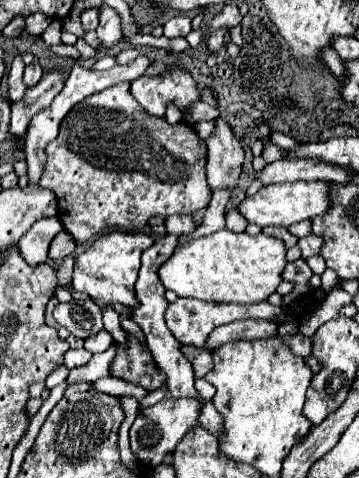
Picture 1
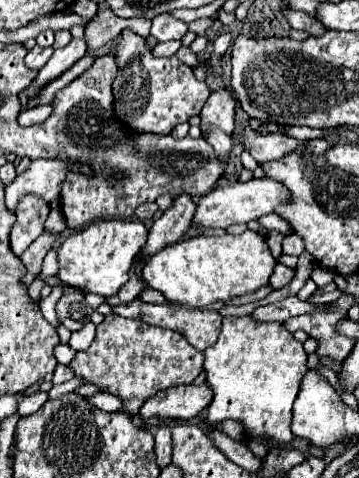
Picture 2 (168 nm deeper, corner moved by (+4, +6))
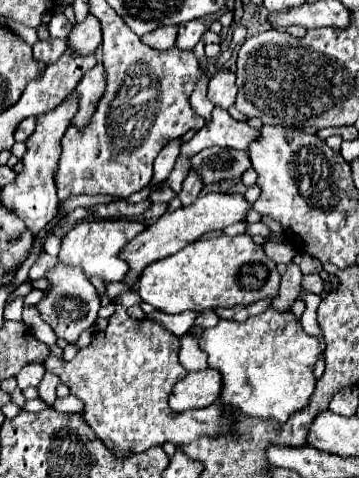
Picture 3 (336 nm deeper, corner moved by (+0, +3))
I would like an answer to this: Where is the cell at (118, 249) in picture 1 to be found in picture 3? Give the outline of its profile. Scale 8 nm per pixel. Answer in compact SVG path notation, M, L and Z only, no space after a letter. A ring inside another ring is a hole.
M112 219L112 221L82 221L74 225L62 239L62 249L60 249L60 263L80 267L88 279L100 277L104 283L116 283L124 281L128 273L128 263L120 259L120 251L140 233L144 231L146 225L142 221L134 219Z

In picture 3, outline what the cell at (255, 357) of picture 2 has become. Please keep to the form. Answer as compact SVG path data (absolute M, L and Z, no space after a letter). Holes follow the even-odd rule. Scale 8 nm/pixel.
M270 307L262 315L248 317L242 323L234 319L222 319L216 327L210 327L204 331L200 349L208 353L208 365L220 371L222 375L220 403L224 409L238 409L240 413L248 417L270 419L270 421L276 421L278 425L284 425L292 413L308 405L308 399L314 393L316 379L312 375L312 369L316 359L324 351L324 341L318 337L306 335L290 311L278 313L276 309Z

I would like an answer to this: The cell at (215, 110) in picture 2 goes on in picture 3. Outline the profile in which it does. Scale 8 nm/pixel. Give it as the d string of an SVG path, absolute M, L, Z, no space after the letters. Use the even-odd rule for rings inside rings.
M218 71L210 83L208 83L208 97L210 101L228 111L228 107L234 105L234 99L236 99L236 75L230 73L230 71Z

